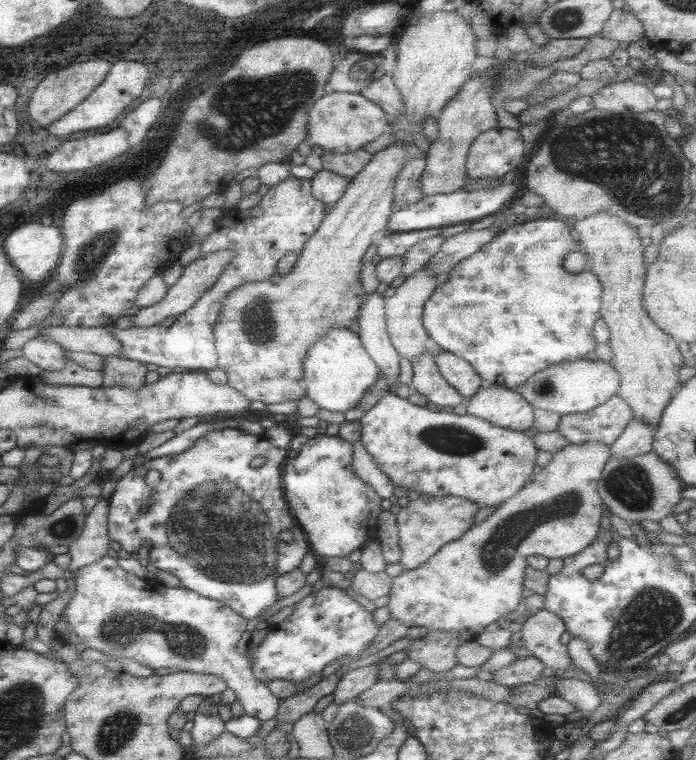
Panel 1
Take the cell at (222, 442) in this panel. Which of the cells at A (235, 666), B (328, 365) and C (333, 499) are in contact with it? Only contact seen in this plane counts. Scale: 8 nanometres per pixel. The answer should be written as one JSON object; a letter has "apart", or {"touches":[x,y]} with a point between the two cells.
{"A":{"touches":[215,601]},"B":"apart","C":{"touches":[287,505]}}

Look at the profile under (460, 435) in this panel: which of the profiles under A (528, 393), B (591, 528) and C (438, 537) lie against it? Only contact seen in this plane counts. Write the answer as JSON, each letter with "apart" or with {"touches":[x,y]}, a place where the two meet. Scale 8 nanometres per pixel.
{"A":"apart","B":{"touches":[512,495]},"C":{"touches":[458,497]}}

